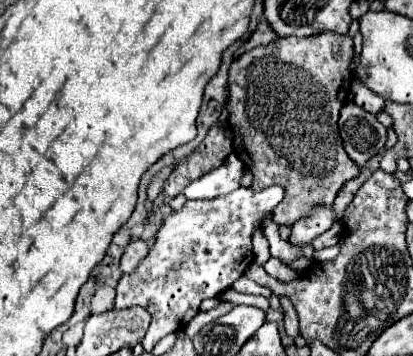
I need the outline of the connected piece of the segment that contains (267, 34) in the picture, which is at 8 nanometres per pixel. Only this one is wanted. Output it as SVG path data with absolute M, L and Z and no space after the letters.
M261 21L259 23L259 27L257 27L257 31L251 35L251 39L235 53L235 57L239 57L241 53L245 53L247 49L253 49L253 47L259 47L259 45L269 45L269 43L273 43L273 41L277 41L277 37L279 35L275 35L275 31L269 27L269 21Z

